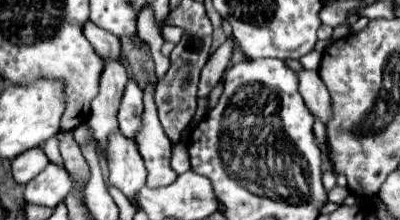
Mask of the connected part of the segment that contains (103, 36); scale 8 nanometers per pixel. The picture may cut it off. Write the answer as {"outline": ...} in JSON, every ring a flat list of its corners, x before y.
{"outline":[[90,20,84,22,82,30,102,58,120,58,120,40,114,34,108,34,108,30,100,30,100,26,92,26]]}

